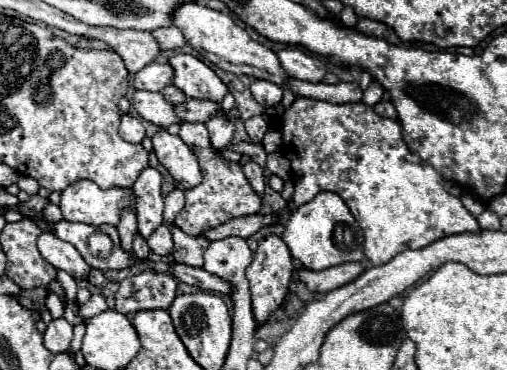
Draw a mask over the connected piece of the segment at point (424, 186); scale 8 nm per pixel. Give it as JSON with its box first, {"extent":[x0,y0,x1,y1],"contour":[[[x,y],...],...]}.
{"extent":[278,98,480,266],"contour":[[[296,98],[294,104],[278,118],[284,144],[282,152],[292,162],[294,180],[294,196],[290,200],[290,208],[296,210],[300,204],[310,202],[318,192],[334,192],[338,194],[352,216],[360,222],[364,230],[364,254],[366,258],[378,266],[392,260],[406,248],[424,248],[444,236],[462,234],[462,232],[480,232],[480,224],[476,218],[462,206],[460,198],[450,196],[444,186],[440,174],[430,168],[420,156],[412,154],[402,140],[402,126],[398,120],[382,118],[374,112],[372,106],[362,102],[358,104],[330,104],[322,100]]]}

